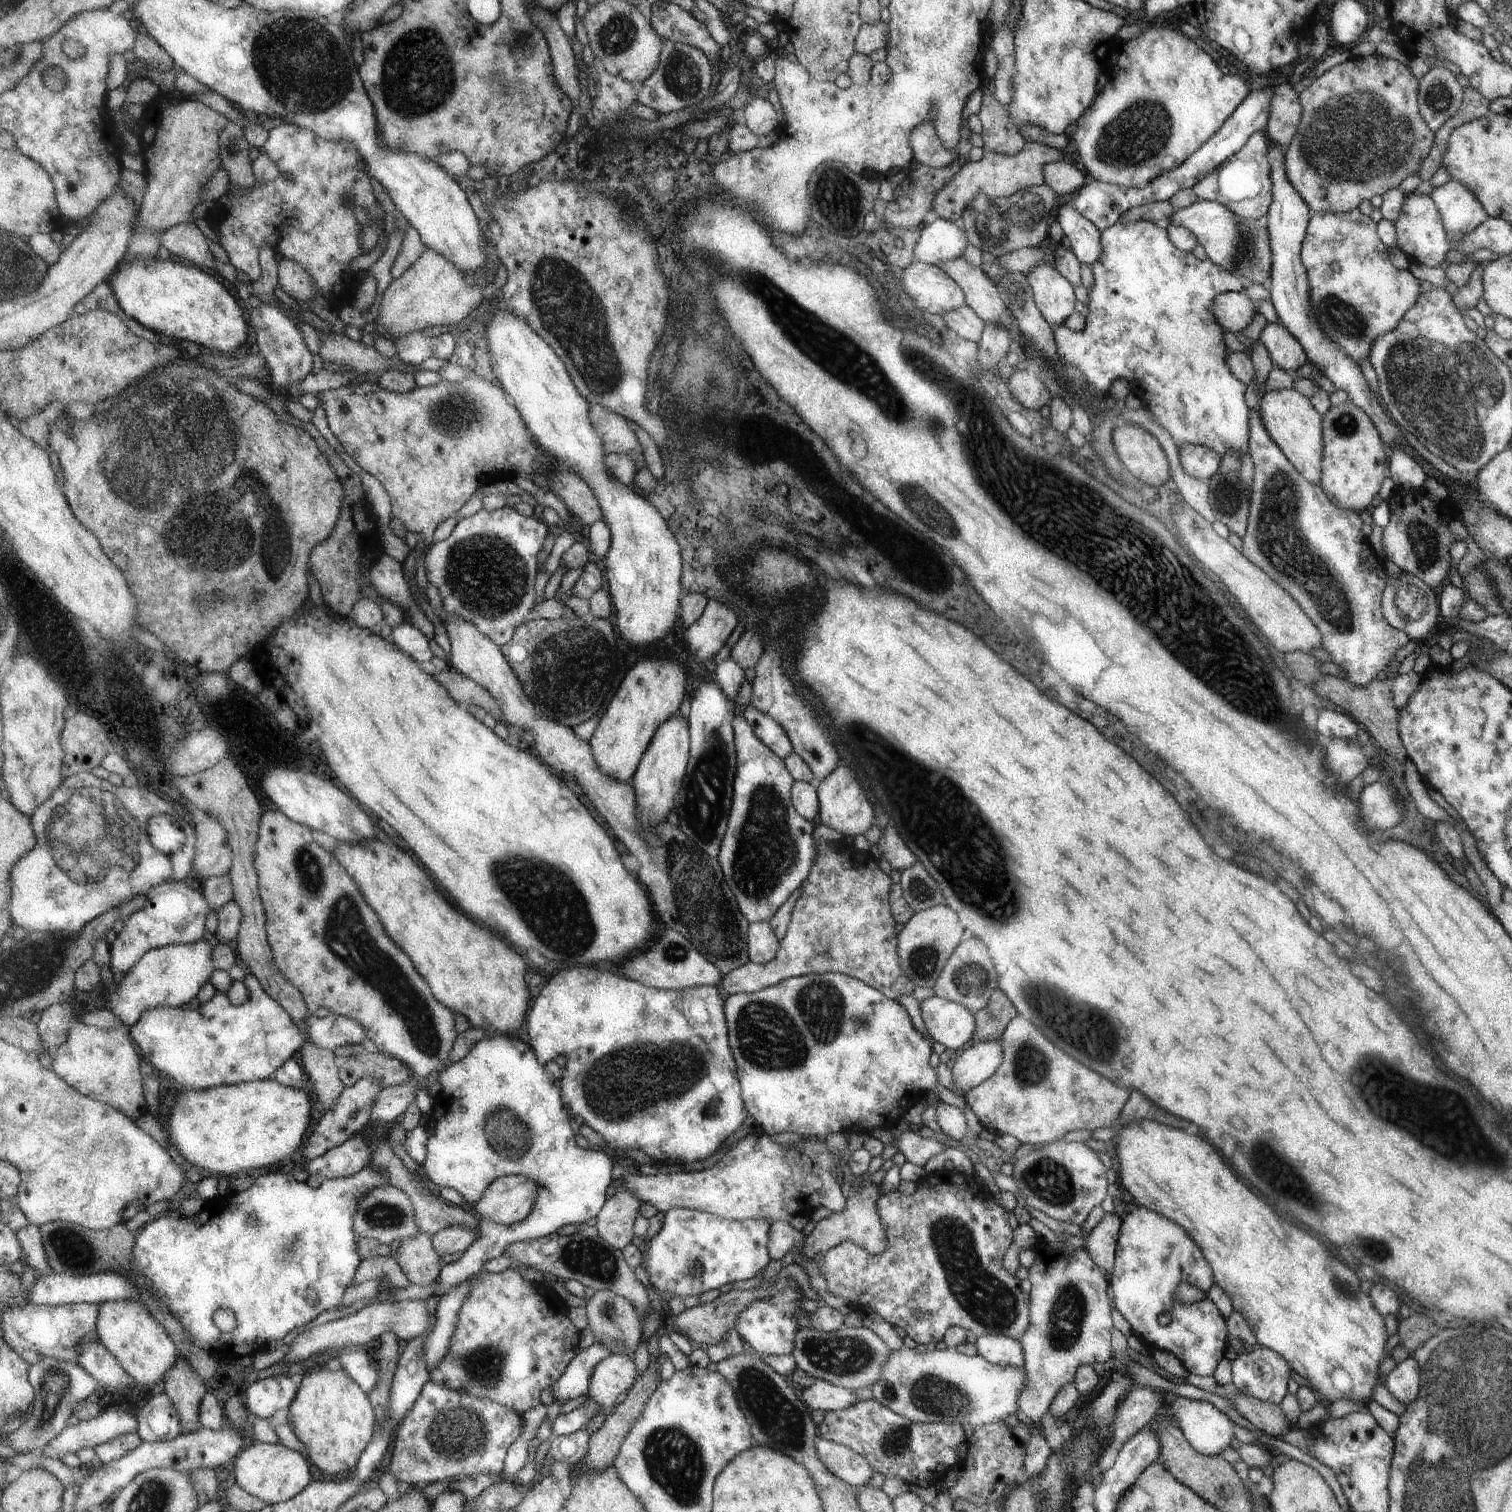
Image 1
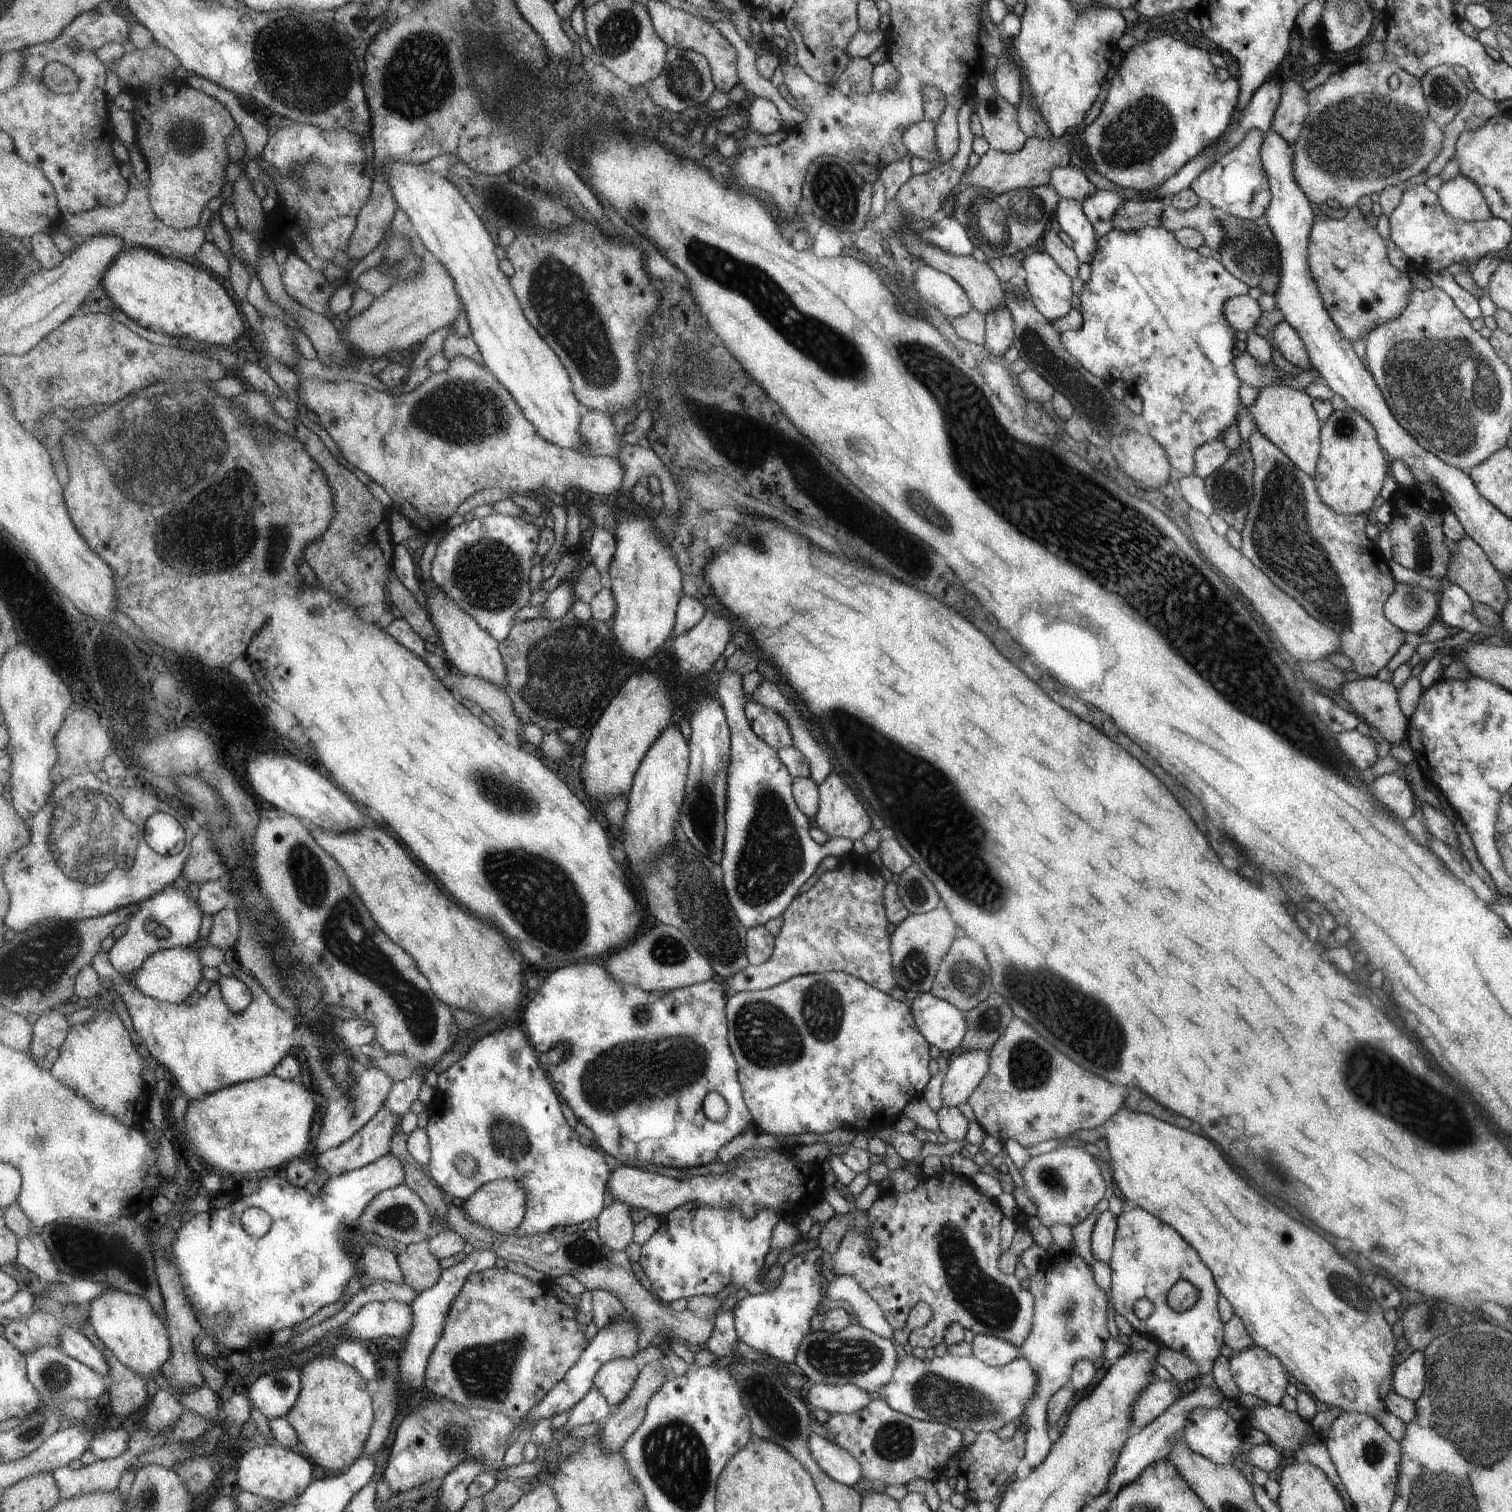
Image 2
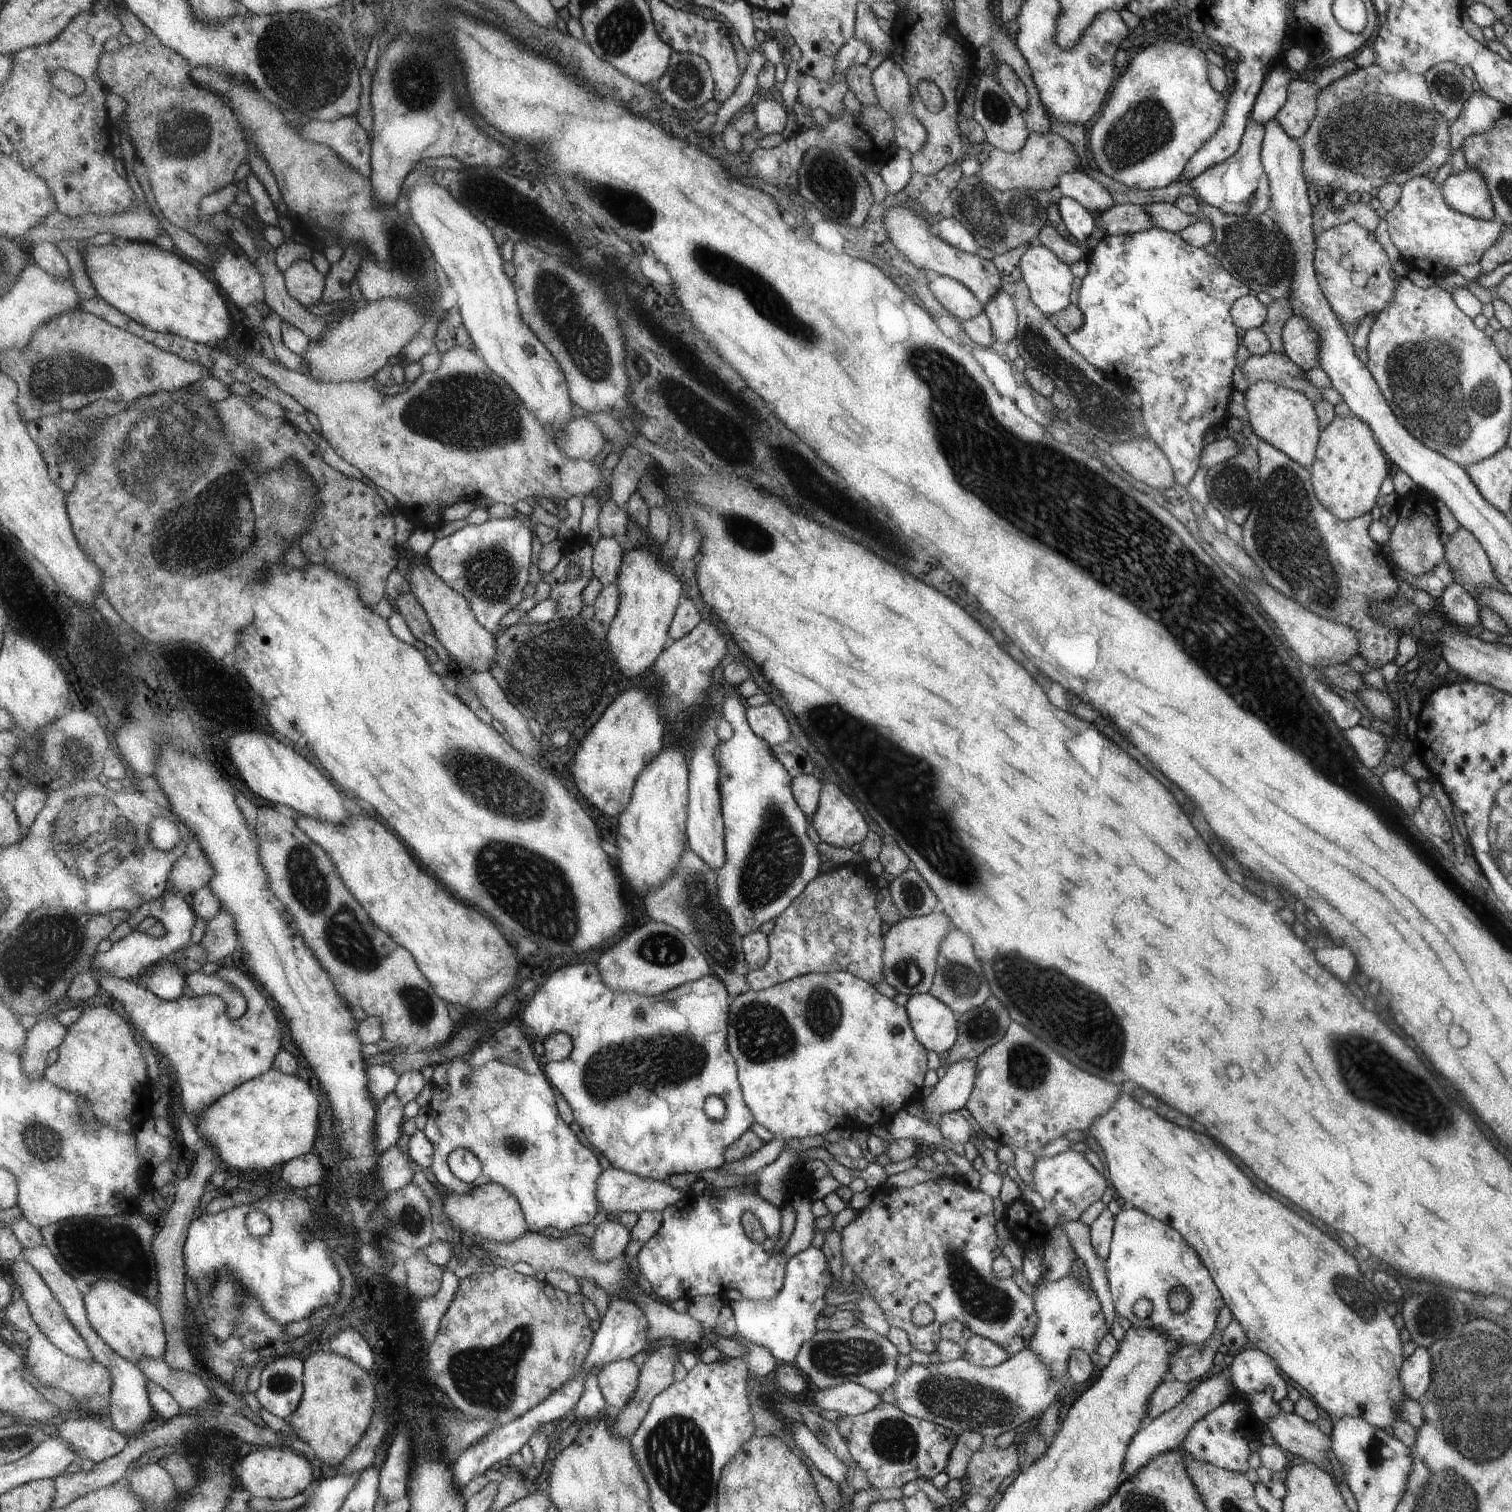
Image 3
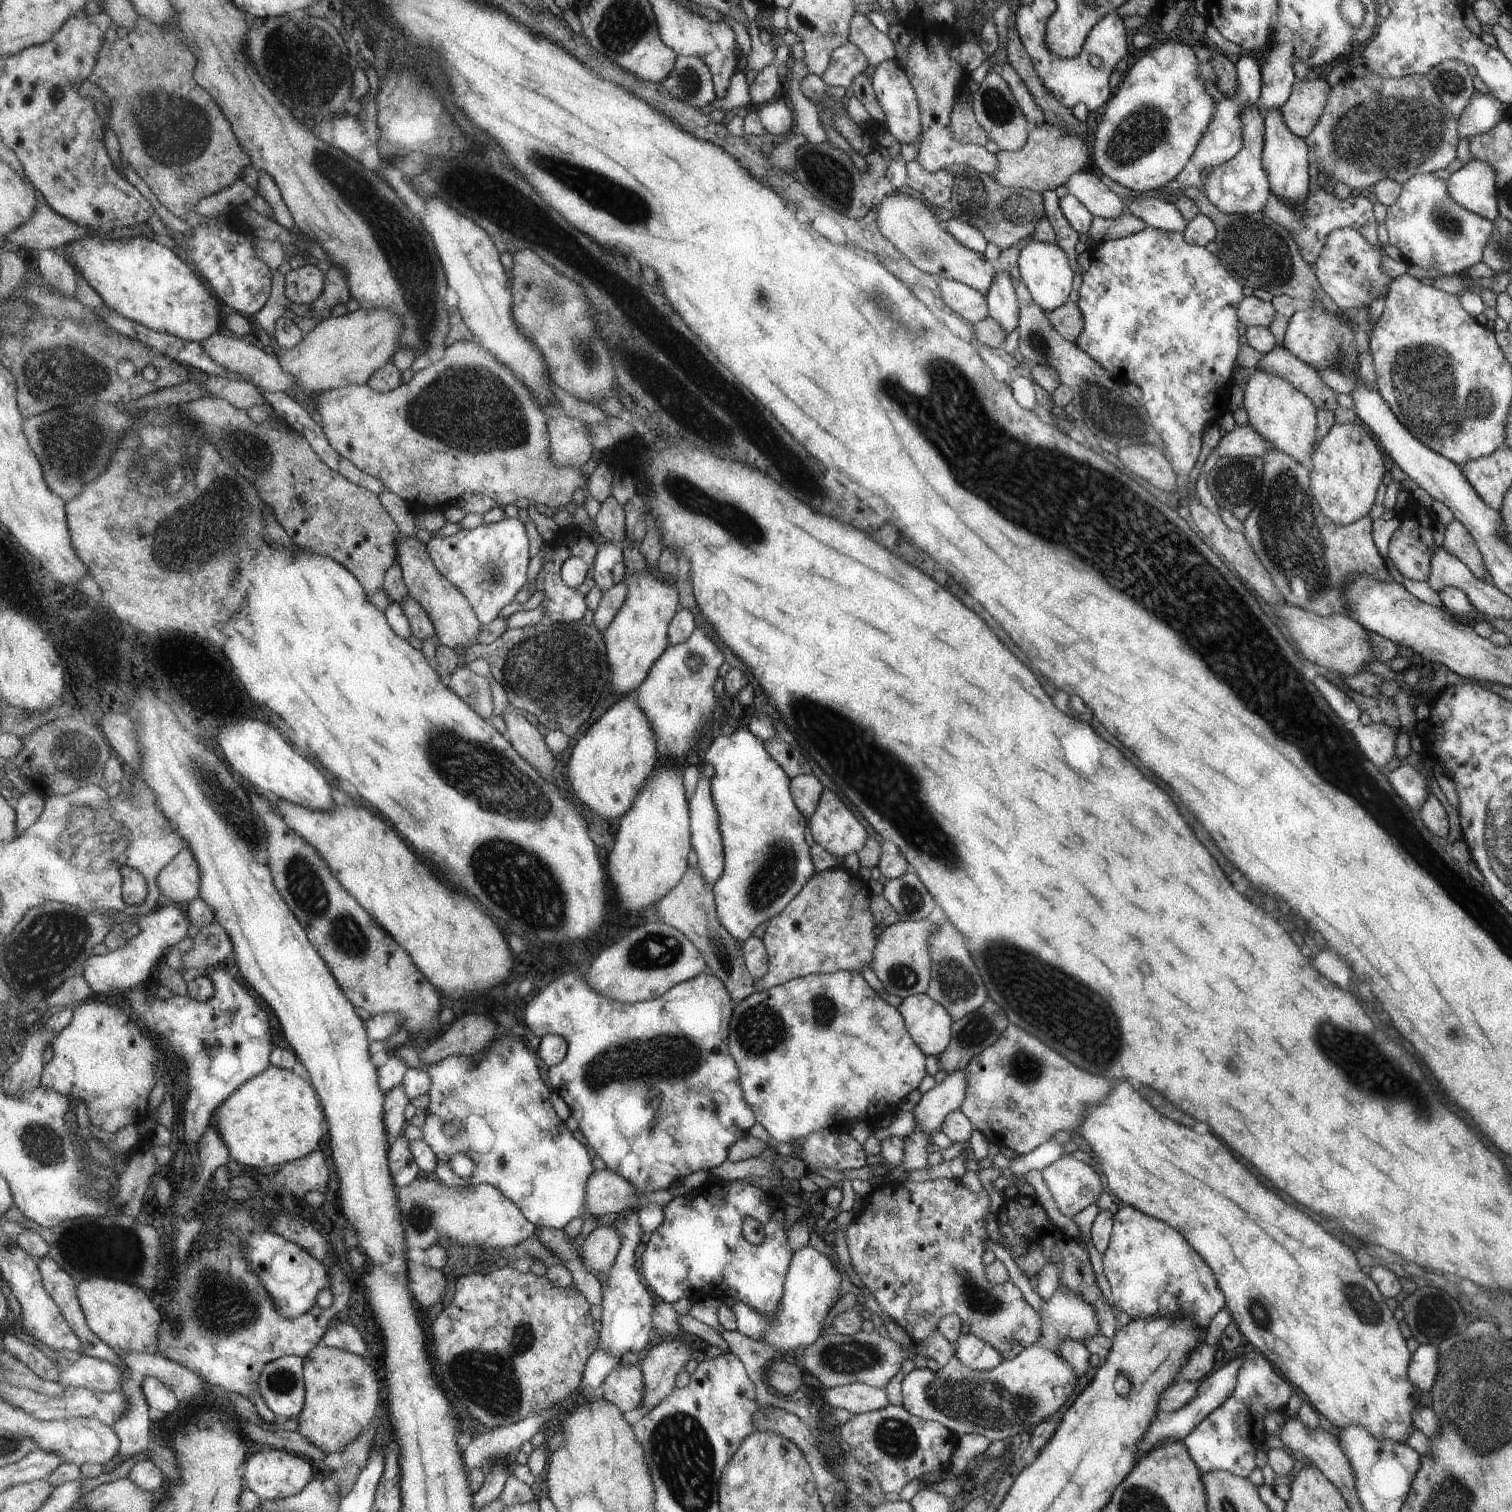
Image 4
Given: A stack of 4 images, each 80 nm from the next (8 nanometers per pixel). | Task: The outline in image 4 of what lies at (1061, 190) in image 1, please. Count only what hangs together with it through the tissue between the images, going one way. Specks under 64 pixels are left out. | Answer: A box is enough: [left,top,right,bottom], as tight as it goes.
[1064,171,1126,219]

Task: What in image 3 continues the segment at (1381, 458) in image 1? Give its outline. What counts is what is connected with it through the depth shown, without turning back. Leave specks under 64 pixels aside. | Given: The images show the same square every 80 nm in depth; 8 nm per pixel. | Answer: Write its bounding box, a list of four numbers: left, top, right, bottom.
[1309,414,1388,521]

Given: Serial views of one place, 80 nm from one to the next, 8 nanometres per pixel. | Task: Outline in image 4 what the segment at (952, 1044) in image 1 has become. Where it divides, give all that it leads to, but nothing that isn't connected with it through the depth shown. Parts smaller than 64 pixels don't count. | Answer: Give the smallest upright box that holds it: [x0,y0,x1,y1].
[898,993,953,1058]

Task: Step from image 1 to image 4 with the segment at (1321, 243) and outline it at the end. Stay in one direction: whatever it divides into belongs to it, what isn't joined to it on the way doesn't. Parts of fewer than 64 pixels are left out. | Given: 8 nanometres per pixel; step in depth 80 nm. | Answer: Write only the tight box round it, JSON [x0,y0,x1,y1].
[1313,227,1391,315]

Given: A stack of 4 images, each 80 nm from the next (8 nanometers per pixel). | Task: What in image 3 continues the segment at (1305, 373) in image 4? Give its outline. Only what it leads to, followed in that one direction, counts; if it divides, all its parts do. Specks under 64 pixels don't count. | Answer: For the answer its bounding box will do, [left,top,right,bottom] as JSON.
[1240,351,1321,402]

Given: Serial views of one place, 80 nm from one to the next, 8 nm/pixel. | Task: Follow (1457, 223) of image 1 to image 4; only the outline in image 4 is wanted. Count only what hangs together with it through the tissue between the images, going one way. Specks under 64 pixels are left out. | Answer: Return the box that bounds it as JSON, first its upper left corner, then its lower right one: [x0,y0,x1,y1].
[1447,156,1499,221]

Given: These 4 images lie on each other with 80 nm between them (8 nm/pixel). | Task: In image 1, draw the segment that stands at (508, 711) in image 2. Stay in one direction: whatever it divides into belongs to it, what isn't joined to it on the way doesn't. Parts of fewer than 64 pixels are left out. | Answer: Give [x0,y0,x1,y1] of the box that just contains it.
[434,668,507,726]

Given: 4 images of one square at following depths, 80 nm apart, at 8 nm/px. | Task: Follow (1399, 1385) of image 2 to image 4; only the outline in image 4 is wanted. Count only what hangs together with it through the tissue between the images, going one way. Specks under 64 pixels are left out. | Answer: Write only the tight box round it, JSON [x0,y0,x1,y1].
[1407,1344,1438,1393]

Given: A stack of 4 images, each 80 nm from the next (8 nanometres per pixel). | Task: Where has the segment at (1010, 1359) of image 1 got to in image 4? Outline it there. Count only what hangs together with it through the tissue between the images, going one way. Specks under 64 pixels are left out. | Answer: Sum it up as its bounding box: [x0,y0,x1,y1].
[953,1333,1002,1371]

